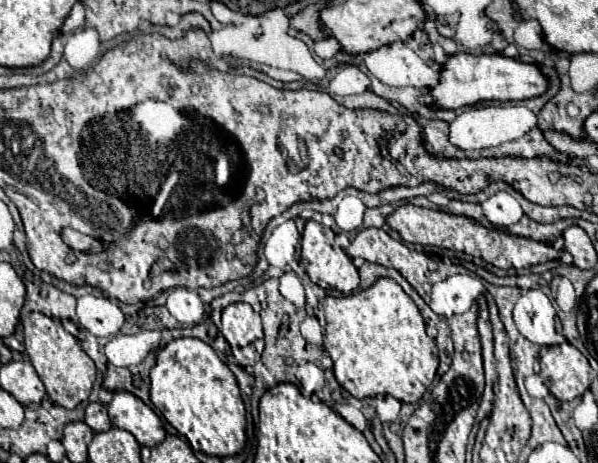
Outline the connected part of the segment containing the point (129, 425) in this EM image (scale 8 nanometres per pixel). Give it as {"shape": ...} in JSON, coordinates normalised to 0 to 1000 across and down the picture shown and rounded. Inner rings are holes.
{"shape":[[[191,847],[181,873],[181,898],[194,924],[224,937],[237,963],[261,963],[278,946],[268,898],[217,847]]]}

